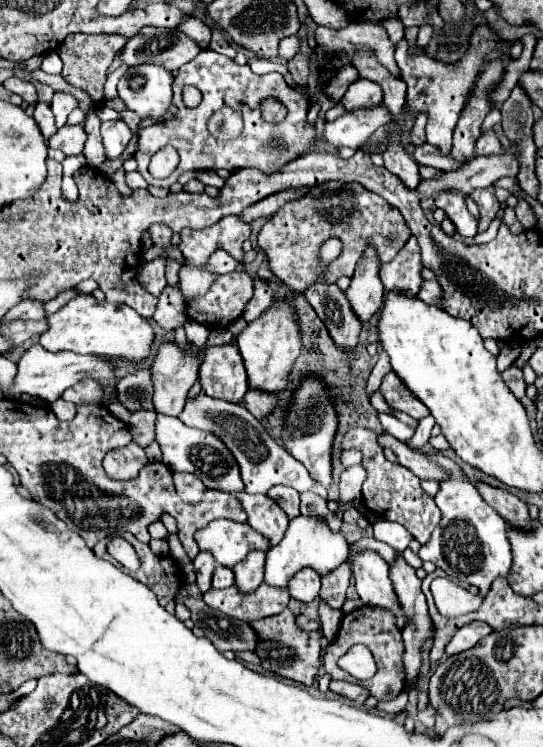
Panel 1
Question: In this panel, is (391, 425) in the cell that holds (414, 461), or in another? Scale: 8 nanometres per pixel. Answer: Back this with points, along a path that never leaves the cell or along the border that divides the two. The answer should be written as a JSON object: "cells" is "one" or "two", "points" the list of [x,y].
{"cells":"two","points":[[386,434],[392,435],[393,437],[395,437],[395,439],[398,439],[403,443],[407,443]]}

